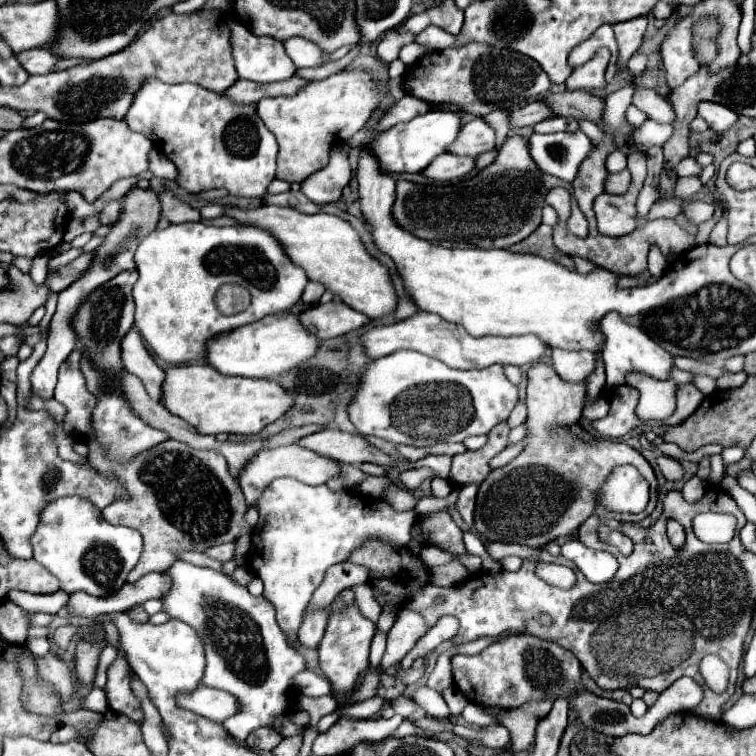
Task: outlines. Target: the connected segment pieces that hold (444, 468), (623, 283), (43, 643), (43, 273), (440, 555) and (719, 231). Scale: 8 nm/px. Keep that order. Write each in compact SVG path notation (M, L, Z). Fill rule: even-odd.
M426 456L422 460L418 460L418 466L420 468L432 468L436 478L444 478L448 480L448 474L450 474L450 456Z
M622 276L618 286L620 288L632 288L632 286L648 286L648 284L654 284L658 278L656 276L648 276L648 278L638 278L638 276Z
M28 638L26 646L34 656L46 656L50 652L50 642L48 638Z
M43 252L33 258L30 276L36 284L42 284L47 277L47 264L52 257L52 252Z
M424 548L422 550L422 556L428 564L444 564L446 560L452 560L452 558L458 558L456 554L452 552L446 552L446 550L438 550L438 548ZM452 556L452 558L450 558Z
M722 212L719 221L716 221L715 228L710 234L708 242L718 246L727 245L728 222L726 215Z

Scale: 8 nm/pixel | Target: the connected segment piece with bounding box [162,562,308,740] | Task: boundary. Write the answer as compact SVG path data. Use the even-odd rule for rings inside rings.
M176 562L168 574L172 576L172 588L168 594L162 598L164 602L164 612L168 612L172 618L182 620L196 628L196 632L202 636L206 644L206 658L208 666L202 678L204 686L210 688L220 688L230 694L234 694L242 702L242 712L236 714L230 720L224 720L224 728L232 730L232 736L236 740L246 740L248 734L256 728L262 726L272 726L274 720L282 714L288 714L288 710L296 702L296 692L292 690L292 678L306 670L306 658L304 654L286 642L284 632L280 630L276 622L276 612L274 606L264 598L264 596L252 596L244 586L234 582L226 574L218 574L212 568L206 566L194 566L188 562Z

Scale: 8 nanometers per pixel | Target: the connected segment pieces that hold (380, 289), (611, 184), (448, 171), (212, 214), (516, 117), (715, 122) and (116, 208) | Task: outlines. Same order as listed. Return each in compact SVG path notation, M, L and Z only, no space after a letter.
M268 204L256 210L228 208L226 214L236 218L240 224L252 222L274 234L288 252L290 260L302 266L310 280L322 282L328 290L340 296L340 300L350 308L364 312L368 318L382 318L394 314L398 296L390 280L390 272L380 260L368 254L368 250L360 240L360 234L356 234L350 222L324 212L310 216L292 208L268 206Z
M625 169L619 173L608 173L605 180L605 191L610 194L620 195L624 194L631 182L631 175L628 169Z
M440 154L424 174L430 180L454 180L462 178L464 174L472 172L476 166L476 156L454 156L454 154Z
M208 204L200 210L200 214L202 214L202 218L218 218L226 212L226 208L228 206L224 206L224 204Z
M534 100L534 102L530 102L522 108L516 108L512 112L510 126L534 126L534 124L538 124L550 116L554 116L550 106L546 106L544 100Z
M700 102L698 116L702 116L708 122L708 126L718 134L726 132L738 120L738 114L734 110L722 106L718 102Z
M113 201L108 204L100 213L100 224L111 225L117 221L122 211L120 201Z

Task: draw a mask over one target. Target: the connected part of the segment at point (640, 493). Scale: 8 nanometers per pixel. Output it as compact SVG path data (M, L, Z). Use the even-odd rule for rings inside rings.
M616 466L598 490L596 504L614 512L642 512L648 504L648 482L634 466Z

